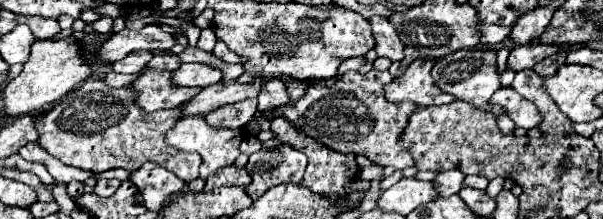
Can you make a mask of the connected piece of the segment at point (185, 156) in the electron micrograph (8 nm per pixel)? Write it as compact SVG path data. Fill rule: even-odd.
M86 80L80 88L74 88L60 100L48 114L44 114L36 128L40 132L40 146L62 160L64 164L90 170L100 174L112 168L124 168L136 172L144 162L156 162L176 174L186 184L198 178L198 168L202 164L200 154L180 152L164 144L164 136L176 120L182 118L180 110L160 110L160 112L140 112L136 108L136 92L130 88L110 88L102 80Z

